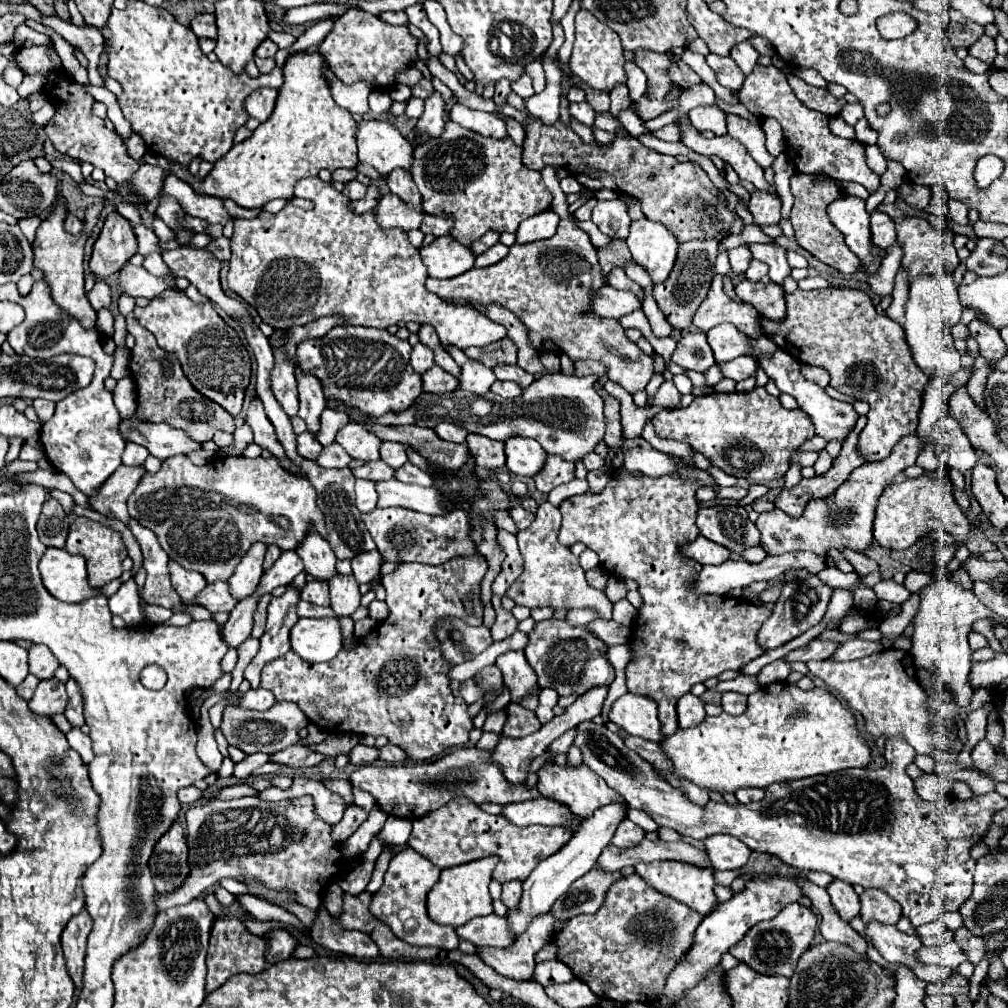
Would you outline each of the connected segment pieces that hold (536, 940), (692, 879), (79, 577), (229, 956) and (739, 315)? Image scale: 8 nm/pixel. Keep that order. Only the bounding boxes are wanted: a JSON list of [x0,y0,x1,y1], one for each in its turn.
[[479,913,554,981],[635,861,715,915],[39,549,101,603],[207,905,269,993],[695,275,765,337]]

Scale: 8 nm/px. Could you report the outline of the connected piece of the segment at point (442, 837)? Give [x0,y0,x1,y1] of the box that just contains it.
[409,797,573,883]

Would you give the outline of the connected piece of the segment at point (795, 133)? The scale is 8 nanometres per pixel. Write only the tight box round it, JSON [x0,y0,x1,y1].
[739,65,881,193]

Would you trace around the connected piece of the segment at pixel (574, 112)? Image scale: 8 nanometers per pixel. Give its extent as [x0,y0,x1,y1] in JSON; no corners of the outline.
[571,103,595,127]

